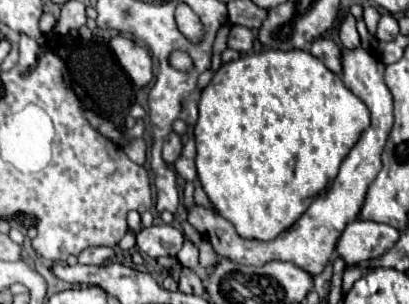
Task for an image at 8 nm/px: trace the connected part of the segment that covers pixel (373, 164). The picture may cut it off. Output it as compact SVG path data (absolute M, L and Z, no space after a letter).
M359 47L355 51L343 49L343 83L367 105L367 109L371 113L371 127L367 131L363 131L363 135L359 137L355 147L349 151L349 155L341 163L339 175L335 177L331 187L327 191L323 191L311 203L311 207L301 215L301 219L291 229L283 231L273 241L243 239L235 231L235 227L221 215L215 215L205 207L195 207L193 211L189 211L189 223L199 233L203 233L203 235L207 233L213 249L221 257L227 257L241 265L265 265L269 261L293 261L297 267L305 269L311 275L319 275L325 269L345 225L359 217L367 189L369 189L371 181L377 177L377 173L381 171L381 153L383 153L385 141L387 141L391 125L393 125L393 97L383 81L383 71L385 71L383 61L379 61L377 55L365 51L363 47Z

